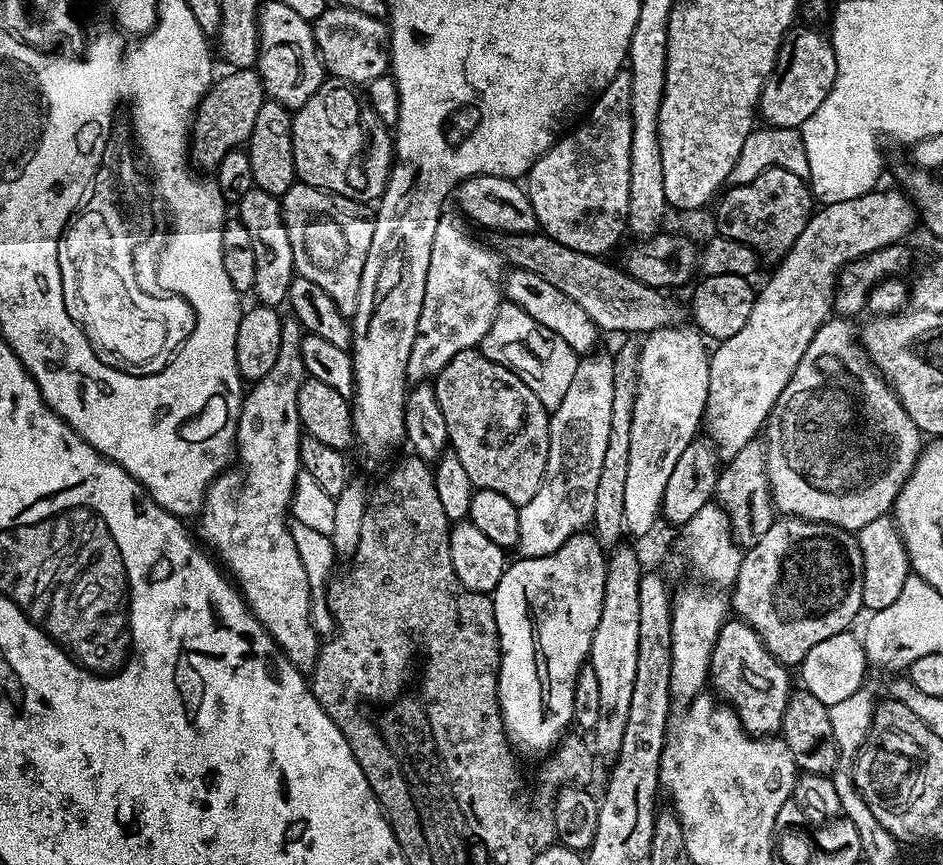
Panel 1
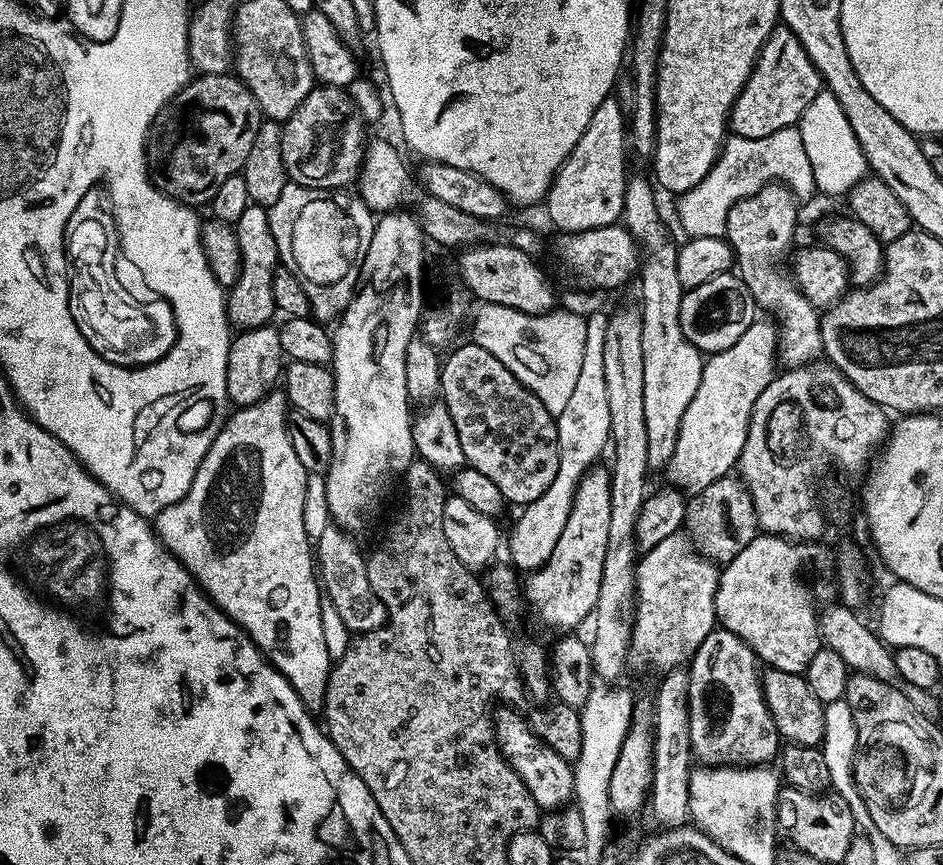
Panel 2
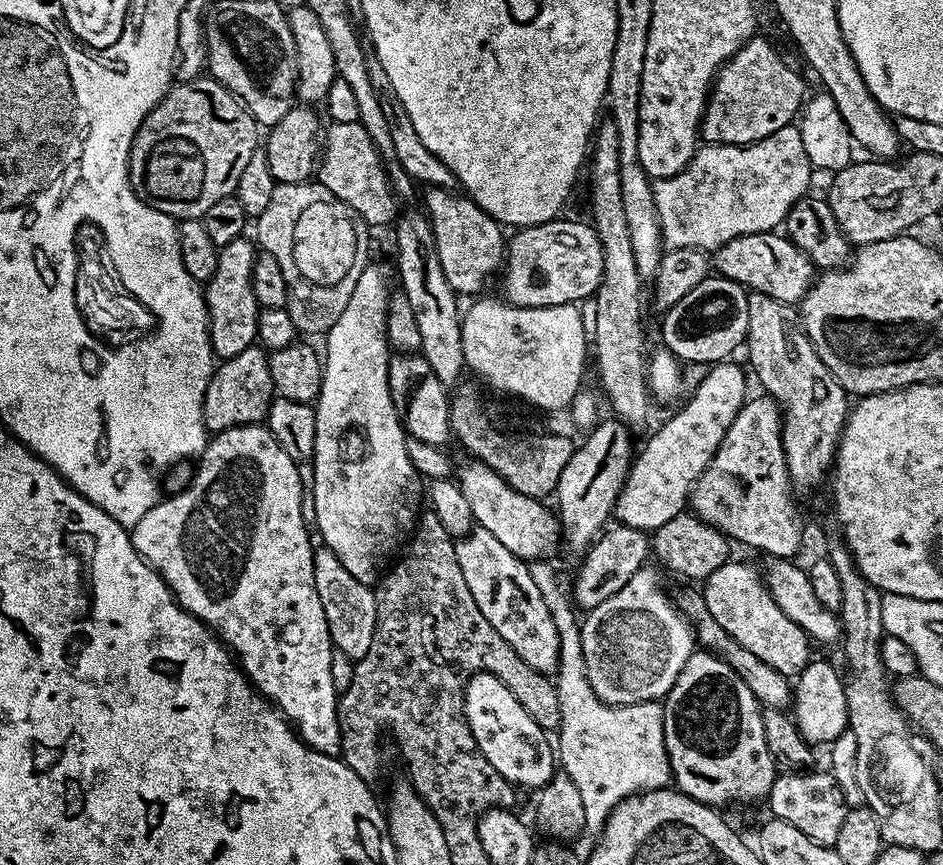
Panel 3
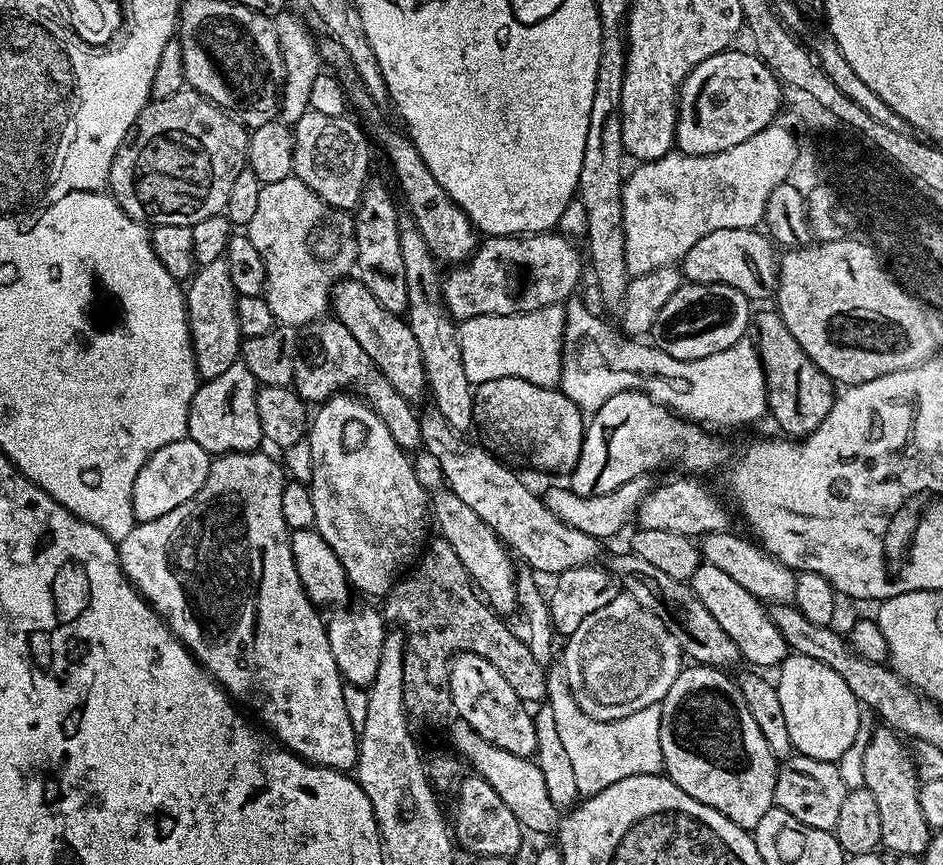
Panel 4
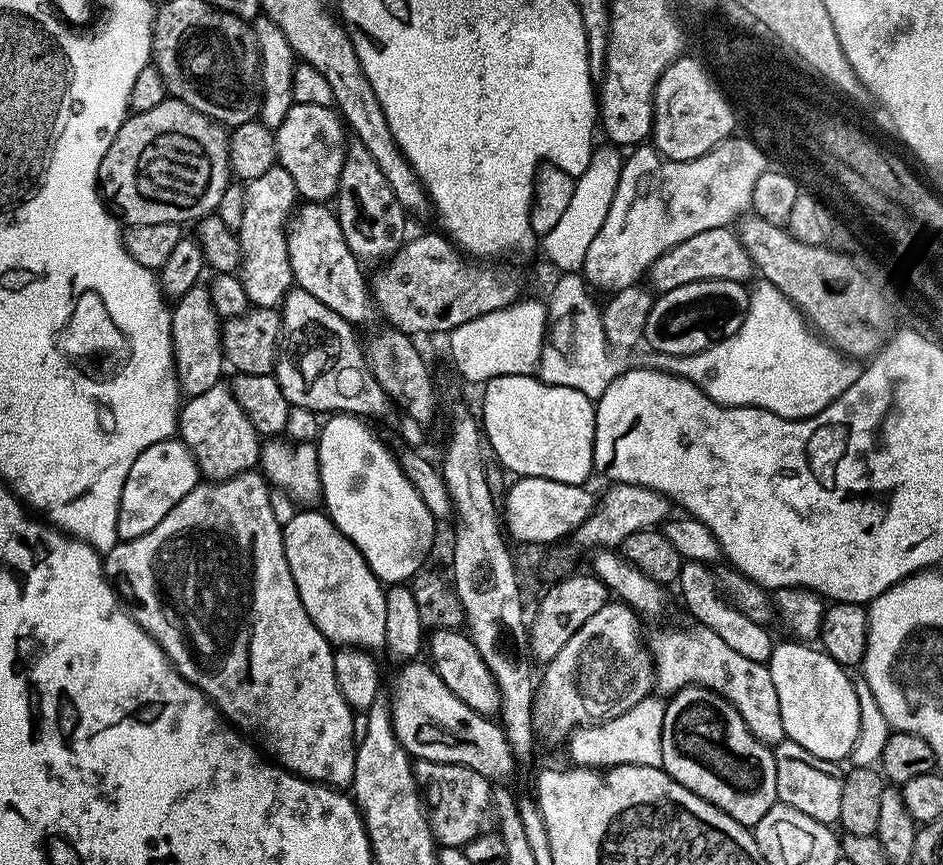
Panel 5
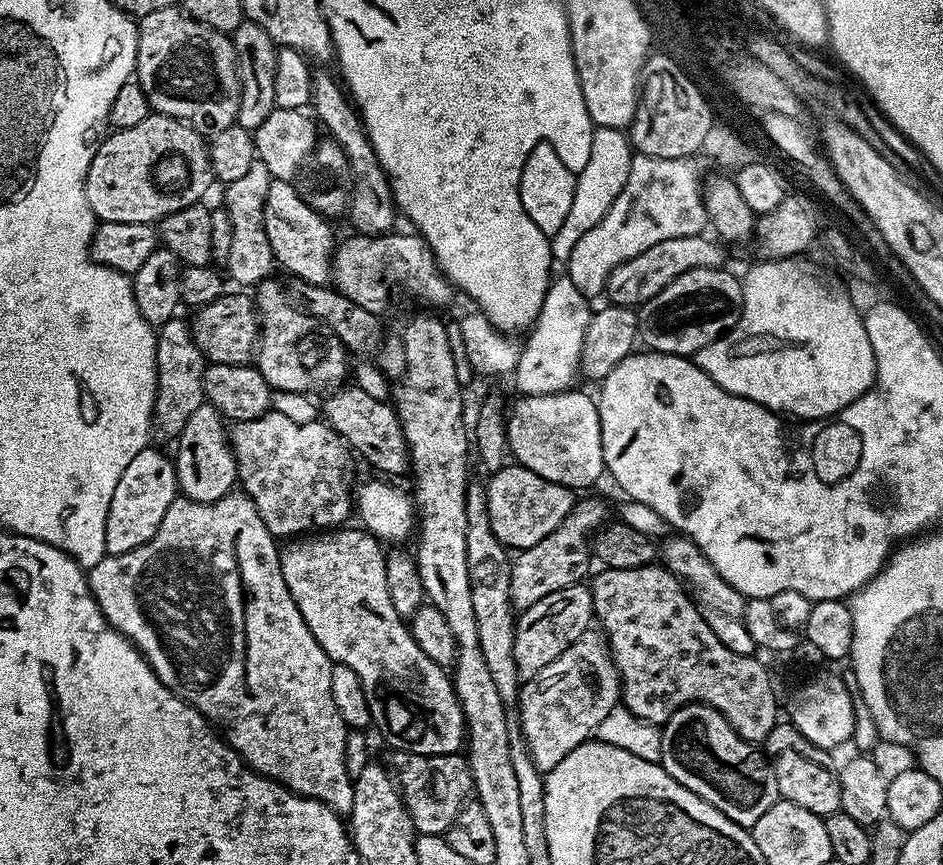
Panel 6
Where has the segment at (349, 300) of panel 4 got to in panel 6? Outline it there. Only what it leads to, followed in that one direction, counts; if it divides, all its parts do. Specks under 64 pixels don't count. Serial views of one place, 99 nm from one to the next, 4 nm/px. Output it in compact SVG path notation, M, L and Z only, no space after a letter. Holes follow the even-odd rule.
M273 179L264 203L264 225L270 238L272 259L280 264L290 276L308 284L327 285L332 275L334 239L332 228L321 212L315 212L302 199L297 185L291 180Z

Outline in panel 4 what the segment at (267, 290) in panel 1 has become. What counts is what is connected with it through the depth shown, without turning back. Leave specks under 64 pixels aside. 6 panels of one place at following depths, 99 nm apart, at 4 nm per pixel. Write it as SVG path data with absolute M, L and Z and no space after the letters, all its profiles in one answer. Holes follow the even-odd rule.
M227 259L201 264L186 284L188 329L194 350L196 374L201 381L218 378L240 360L242 337L236 313L237 290L230 278Z

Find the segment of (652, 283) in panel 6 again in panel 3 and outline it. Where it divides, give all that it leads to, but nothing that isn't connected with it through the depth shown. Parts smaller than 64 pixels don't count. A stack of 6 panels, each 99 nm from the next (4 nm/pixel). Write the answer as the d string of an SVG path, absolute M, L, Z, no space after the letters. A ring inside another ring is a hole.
M775 231L746 234L726 242L714 253L714 268L719 275L740 284L746 290L761 292L770 298L778 298L778 302L793 306L799 305L818 276L818 269L811 258L798 250L798 246L794 246L787 235Z

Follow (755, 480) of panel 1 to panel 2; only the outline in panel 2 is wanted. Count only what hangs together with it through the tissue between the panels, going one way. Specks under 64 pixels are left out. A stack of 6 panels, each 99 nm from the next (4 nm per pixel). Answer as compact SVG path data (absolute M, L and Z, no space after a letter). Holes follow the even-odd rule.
M729 474L706 486L706 490L689 495L684 505L683 531L696 551L717 566L738 558L744 547L758 535L754 506L744 481Z

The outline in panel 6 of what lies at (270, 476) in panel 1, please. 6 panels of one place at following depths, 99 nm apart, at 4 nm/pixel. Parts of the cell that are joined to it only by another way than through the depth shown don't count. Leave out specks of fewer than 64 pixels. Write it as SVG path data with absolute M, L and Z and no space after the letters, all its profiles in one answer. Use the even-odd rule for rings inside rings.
M233 490L218 498L218 502L209 504L177 498L166 510L157 533L148 542L126 553L112 556L105 554L98 566L87 569L86 575L88 589L92 591L96 605L108 619L108 625L119 630L143 654L156 677L175 696L182 697L186 703L194 706L208 719L209 724L218 729L219 735L224 737L224 741L243 758L248 767L276 780L291 792L321 800L323 804L340 813L341 817L351 817L354 810L354 780L348 776L346 770L346 738L349 729L342 722L342 714L338 714L338 706L334 706L334 694L330 690L333 663L322 650L322 646L318 646L314 634L310 634L294 598L290 598L290 590L286 590L286 578L282 578L277 537L272 536L270 530L266 530L266 522L262 522L260 511L250 497L245 496L243 491Z

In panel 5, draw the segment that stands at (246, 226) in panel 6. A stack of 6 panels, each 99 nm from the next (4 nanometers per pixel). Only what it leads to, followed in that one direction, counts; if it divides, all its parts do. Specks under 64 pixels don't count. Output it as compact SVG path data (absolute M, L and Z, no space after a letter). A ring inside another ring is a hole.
M273 166L270 170L266 170L266 174L262 174L262 178L247 181L244 193L246 194L246 210L242 213L242 226L238 230L242 253L238 275L244 284L249 305L258 308L276 308L283 301L285 294L294 286L286 231L289 219L298 204L294 180L286 169Z

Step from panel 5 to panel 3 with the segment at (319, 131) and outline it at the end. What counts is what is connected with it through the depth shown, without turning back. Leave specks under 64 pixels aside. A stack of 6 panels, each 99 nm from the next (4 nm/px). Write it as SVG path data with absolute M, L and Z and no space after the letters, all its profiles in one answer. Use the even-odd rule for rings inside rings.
M359 121L334 122L328 127L324 134L326 152L324 154L323 151L322 165L316 172L317 181L326 186L340 201L346 202L353 213L363 218L371 227L376 228L388 223L391 225L398 216L398 201L389 185L383 160L369 134Z

